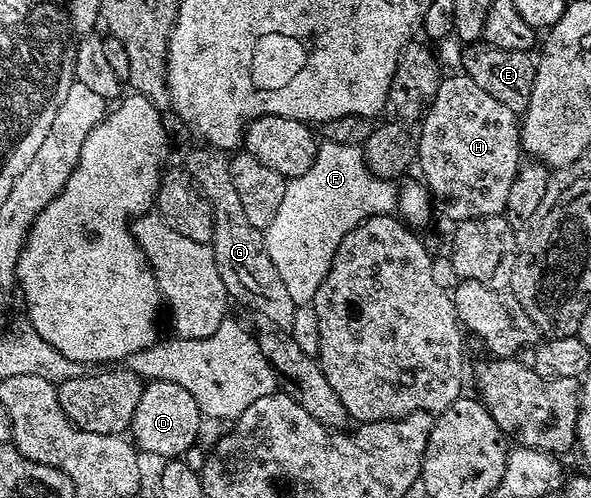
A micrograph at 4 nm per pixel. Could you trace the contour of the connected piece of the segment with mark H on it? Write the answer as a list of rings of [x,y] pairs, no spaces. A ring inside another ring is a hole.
[[[467,73],[460,75],[447,74],[442,80],[442,84],[438,87],[437,93],[434,94],[434,100],[430,103],[430,108],[424,112],[423,123],[420,123],[420,145],[417,166],[422,167],[421,178],[424,180],[425,186],[428,188],[431,196],[435,200],[442,199],[442,203],[446,206],[448,214],[454,218],[454,221],[464,219],[479,219],[480,217],[488,217],[489,215],[501,215],[507,209],[510,203],[510,195],[515,194],[516,184],[518,182],[518,169],[524,159],[522,149],[522,128],[520,126],[519,116],[512,109],[508,109],[508,105],[502,105],[500,101],[496,101],[496,97],[492,97],[492,93],[486,93],[484,89],[480,89],[480,85],[476,85],[476,81],[472,81],[472,77]]]

